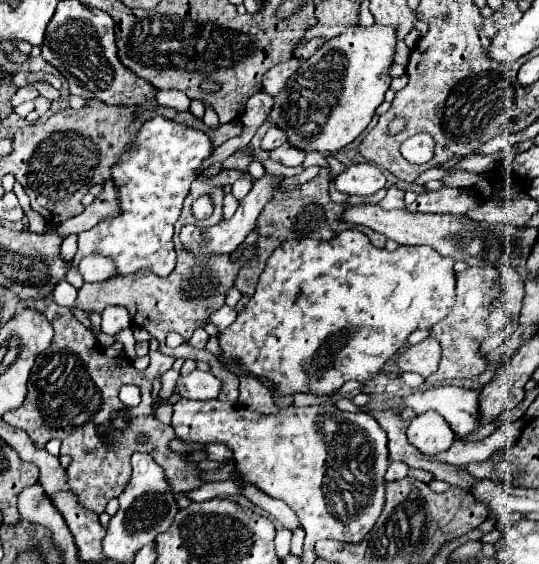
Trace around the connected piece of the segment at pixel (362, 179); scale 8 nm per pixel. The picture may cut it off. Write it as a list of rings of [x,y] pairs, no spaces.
[[[369,162],[363,164],[353,164],[349,166],[343,174],[335,178],[335,188],[345,194],[355,194],[355,196],[371,196],[377,190],[385,186],[385,176],[383,172]]]

